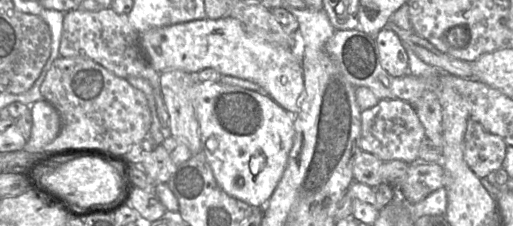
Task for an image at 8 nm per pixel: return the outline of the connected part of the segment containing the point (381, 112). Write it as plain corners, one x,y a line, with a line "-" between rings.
381,99
372,108
361,111
360,149
373,154
383,163
394,160
413,164
419,161
419,147
425,130
414,107
400,99

